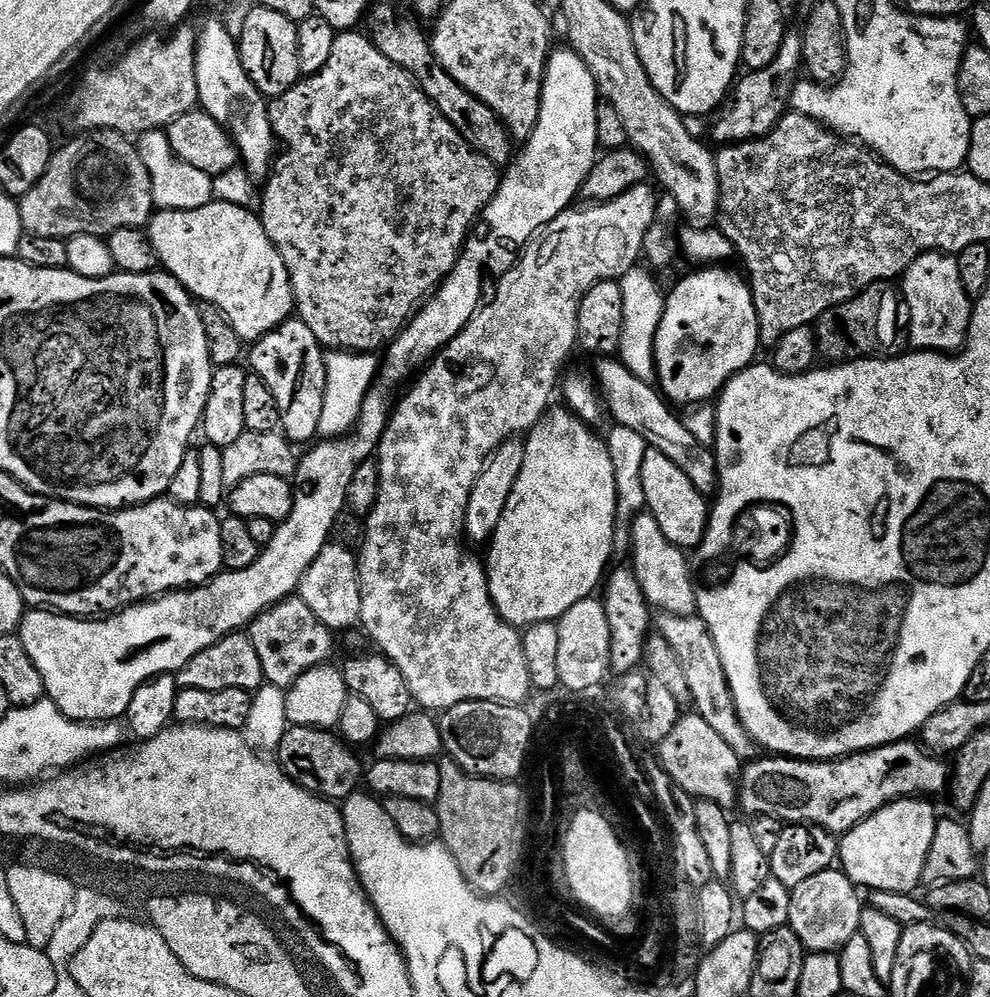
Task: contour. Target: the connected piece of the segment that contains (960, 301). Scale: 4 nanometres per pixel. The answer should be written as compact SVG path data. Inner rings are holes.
M923 252L904 273L902 283L902 300L906 305L906 328L908 324L911 347L925 352L959 353L968 338L974 300L966 294L966 290L962 290L955 255Z

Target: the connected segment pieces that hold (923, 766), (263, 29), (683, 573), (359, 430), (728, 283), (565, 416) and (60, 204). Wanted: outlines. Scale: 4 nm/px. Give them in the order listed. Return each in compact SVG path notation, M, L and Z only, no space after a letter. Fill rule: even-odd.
M911 739L902 740L899 744L884 744L881 748L871 748L869 752L856 752L852 756L841 756L838 760L795 760L793 756L777 756L769 755L769 760L757 758L747 765L741 771L738 781L738 804L749 812L749 817L769 816L775 820L784 821L785 825L790 824L817 824L819 828L825 828L827 832L833 834L843 834L850 831L854 826L858 826L858 822L862 822L866 818L870 818L870 814L874 814L878 810L882 810L882 806L886 806L895 800L903 800L905 798L932 798L935 792L940 792L949 787L950 784L950 768L946 763L943 764L939 755L933 754L929 749L921 746L919 743L912 744Z
M254 6L238 30L242 66L246 74L250 74L250 82L254 82L266 98L281 96L301 79L296 26L297 21L286 18L286 14L278 14L278 10Z
M640 514L632 521L630 567L642 586L644 597L653 609L670 616L690 616L698 608L698 588L692 585L692 572L688 569L685 549L675 548L662 534L662 526L647 514Z
M380 386L373 387L364 397L360 417L357 418L356 427L351 434L335 440L321 439L307 449L309 452L305 456L303 453L299 457L290 514L276 524L274 538L263 545L254 566L246 566L246 570L233 572L221 571L220 575L206 584L201 584L199 588L168 592L164 596L146 600L143 604L122 608L119 612L103 618L77 618L51 610L25 611L18 634L30 654L30 659L34 661L34 666L38 666L38 674L42 674L47 699L53 700L58 710L71 720L119 721L127 713L130 698L134 698L134 690L138 690L142 682L155 676L179 672L186 666L186 662L190 662L190 658L194 658L194 654L202 654L202 650L214 646L214 642L218 642L223 636L247 629L258 614L262 614L279 600L286 600L293 595L299 589L302 574L306 574L310 562L314 562L325 544L329 543L334 518L346 511L346 490L350 490L350 478L354 478L354 470L358 470L362 462L377 455L389 415L390 404L388 408L388 400L384 397L383 390Z
M704 266L692 271L696 272L681 275L677 285L667 293L662 322L654 342L655 383L664 399L673 406L700 406L703 400L719 397L729 378L749 367L757 359L756 351L762 348L752 286L747 279L739 271L731 272L728 266Z
M557 406L549 407L548 411L545 412L542 419L538 421L538 423L533 426L531 432L527 433L526 439L524 440L524 457L522 458L522 470L518 474L518 482L514 482L514 490L510 490L510 498L506 502L506 510L502 510L502 518L498 522L498 526L494 530L494 534L492 535L490 543L487 545L488 548L488 556L486 555L486 571L488 573L488 593L490 594L490 598L494 602L494 606L496 607L496 612L501 616L504 621L508 624L511 624L513 628L517 630L523 630L525 628L529 628L532 624L537 624L538 622L546 622L547 620L551 620L553 622L559 621L560 616L562 614L566 614L566 610L570 610L570 606L574 606L574 602L582 602L583 600L589 599L593 595L592 592L601 587L602 581L605 579L606 573L609 571L610 563L608 564L608 560L611 561L613 559L612 555L612 547L614 546L614 534L615 534L615 526L616 526L616 488L615 488L615 476L614 476L614 468L611 466L611 458L608 453L607 443L603 439L600 440L595 436L593 429L589 427L587 424L581 423L581 421L574 415L573 412L568 411L567 407L559 406L560 408L556 408Z
M98 128L95 130L85 131L83 134L76 134L72 141L65 148L57 147L52 153L52 161L50 166L46 166L46 174L42 174L42 178L38 181L25 196L19 197L20 217L22 218L22 226L27 234L42 234L42 238L58 238L67 241L69 236L77 236L78 234L94 234L95 236L107 237L114 230L122 230L123 228L144 228L148 221L154 215L154 205L152 203L152 183L150 182L150 174L146 170L146 166L140 157L140 149L135 143L132 144L127 135L123 132L115 132L113 128Z

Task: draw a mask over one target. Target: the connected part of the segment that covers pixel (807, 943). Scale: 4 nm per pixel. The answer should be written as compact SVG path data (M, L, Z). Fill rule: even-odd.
M842 870L814 874L814 878L806 878L802 886L791 889L791 894L788 927L798 934L808 952L839 953L846 942L859 933L862 896L852 879Z

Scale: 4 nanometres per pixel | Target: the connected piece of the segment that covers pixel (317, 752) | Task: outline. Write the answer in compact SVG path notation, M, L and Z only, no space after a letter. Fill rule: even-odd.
M292 726L282 738L278 749L280 768L302 790L324 800L342 802L352 796L362 784L360 760L353 749L335 731L310 726Z

